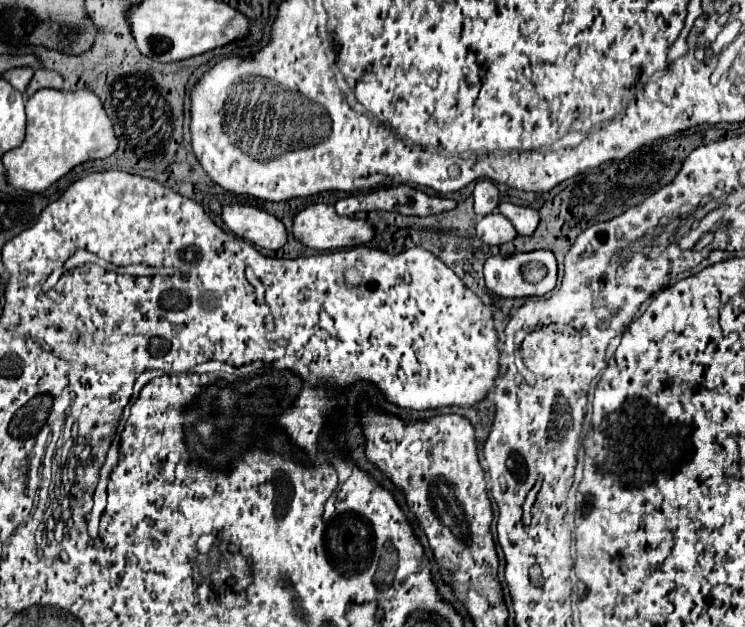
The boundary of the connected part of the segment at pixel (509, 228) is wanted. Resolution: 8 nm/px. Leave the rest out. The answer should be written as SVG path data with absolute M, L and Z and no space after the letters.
M492 212L484 216L476 226L478 238L486 244L506 244L516 238L516 230L508 218L504 218L500 212Z

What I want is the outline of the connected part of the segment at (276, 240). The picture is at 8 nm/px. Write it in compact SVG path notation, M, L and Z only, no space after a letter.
M228 204L222 210L222 220L236 236L252 242L258 248L278 250L288 238L286 228L278 218L254 206Z

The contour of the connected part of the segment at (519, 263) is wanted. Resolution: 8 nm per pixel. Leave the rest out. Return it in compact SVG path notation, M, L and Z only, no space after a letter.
M534 250L526 254L512 256L492 256L484 264L484 280L488 290L504 298L524 298L524 296L544 296L556 286L558 262L548 250Z

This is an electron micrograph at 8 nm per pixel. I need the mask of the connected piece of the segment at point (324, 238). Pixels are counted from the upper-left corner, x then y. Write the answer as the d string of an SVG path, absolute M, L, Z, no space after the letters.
M312 204L304 208L294 218L294 236L308 248L314 250L342 250L342 248L356 248L374 240L376 232L368 220L338 216L334 206L328 204Z

